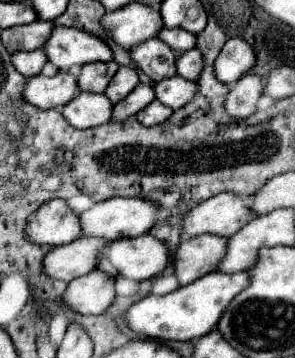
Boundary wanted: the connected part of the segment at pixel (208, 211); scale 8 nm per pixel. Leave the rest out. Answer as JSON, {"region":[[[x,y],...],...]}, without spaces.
{"region":[[[224,192],[196,204],[182,220],[182,236],[196,238],[202,234],[232,236],[252,218],[252,210],[236,194]]]}

